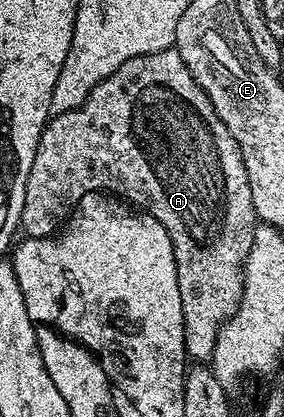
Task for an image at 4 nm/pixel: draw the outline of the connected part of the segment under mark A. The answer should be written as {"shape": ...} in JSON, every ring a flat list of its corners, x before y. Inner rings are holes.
{"shape":[[175,47,167,48,166,50,158,50,154,54,142,54,138,58,130,58,130,62,122,62,122,66,118,66,118,70,114,70,114,74,110,74,110,78,106,78,102,82,98,82,98,86,94,86,94,90,90,90,90,94,86,98,86,102,82,102,80,108,70,110,66,114,58,114,49,119,48,124,44,127,42,138,38,142,38,150,34,154,34,166,30,166,30,174,26,178,26,198,22,206,22,214,20,215,20,228,23,235,28,238,42,238,43,236,51,236,67,221,71,211,75,208,78,201,88,192,98,192,103,190,105,193,111,194,133,206,137,209,148,212,154,218,158,218,158,222,162,222,162,226,166,228,166,234,170,234,170,246,174,246,174,266,178,270,178,294,182,294,182,318,184,319,184,350,189,357,192,356,193,361,208,362,212,359,212,351,214,350,214,342,220,333,220,327,229,320,238,310,238,306,242,302,242,294,244,293,244,263,250,254,252,244,256,240,256,229,258,221,256,211,254,210,254,202,250,198,250,182,246,178,246,166,242,162,242,154,238,150,238,146,234,142,234,138,230,134,230,130,226,130,226,126,218,118,218,114,212,108,212,103,208,100,208,95,196,85,195,78,190,74,190,70,186,66,186,62,182,62,182,58,177,54]]}

